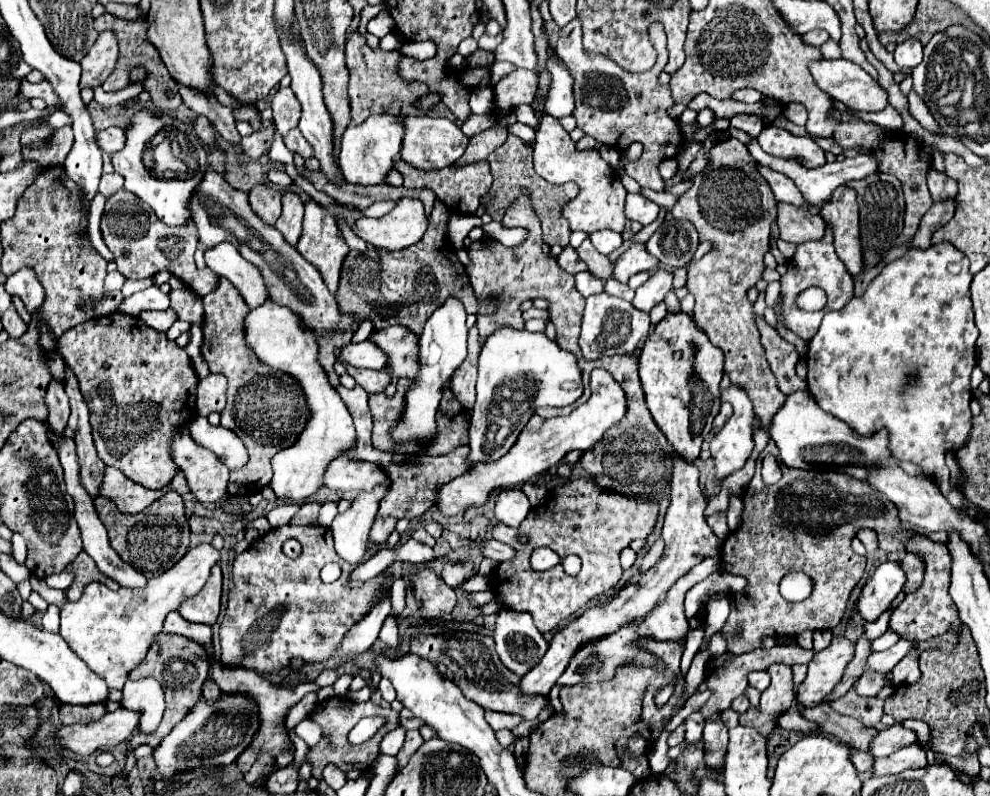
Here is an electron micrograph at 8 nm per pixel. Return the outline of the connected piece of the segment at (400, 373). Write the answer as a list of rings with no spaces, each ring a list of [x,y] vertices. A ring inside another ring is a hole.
[[[395,325],[369,337],[389,355],[389,373],[395,377],[413,379],[417,373],[417,335],[409,329]]]

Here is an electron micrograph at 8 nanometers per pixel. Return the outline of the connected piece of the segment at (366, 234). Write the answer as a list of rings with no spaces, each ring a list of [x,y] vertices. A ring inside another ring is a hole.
[[[401,199],[395,209],[379,219],[361,217],[351,225],[353,233],[375,249],[401,251],[421,241],[427,229],[423,205],[417,199]]]

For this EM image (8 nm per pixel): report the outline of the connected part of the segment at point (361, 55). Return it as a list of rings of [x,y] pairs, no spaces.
[[[357,31],[351,35],[347,49],[345,49],[345,63],[349,69],[349,99],[351,99],[353,125],[361,125],[369,115],[375,115],[375,113],[431,115],[431,117],[447,117],[447,119],[459,123],[443,103],[437,103],[429,111],[417,109],[417,101],[421,99],[421,95],[429,95],[429,89],[423,83],[407,83],[407,81],[399,79],[399,75],[395,71],[399,57],[401,57],[401,53],[397,53],[397,51],[393,51],[391,55],[383,55],[379,49],[371,49]]]

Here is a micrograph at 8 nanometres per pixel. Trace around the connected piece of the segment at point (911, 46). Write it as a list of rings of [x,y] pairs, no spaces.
[[[907,39],[895,49],[895,63],[899,67],[917,67],[923,57],[923,45],[917,39]]]

